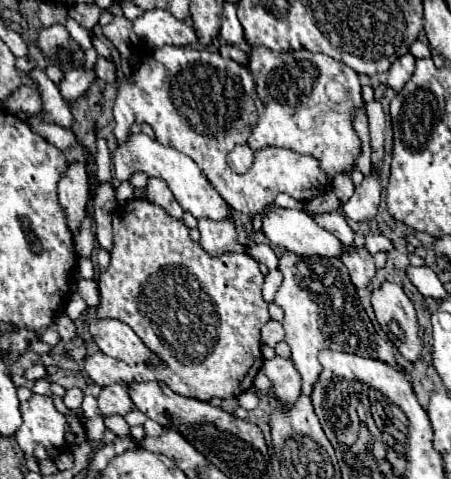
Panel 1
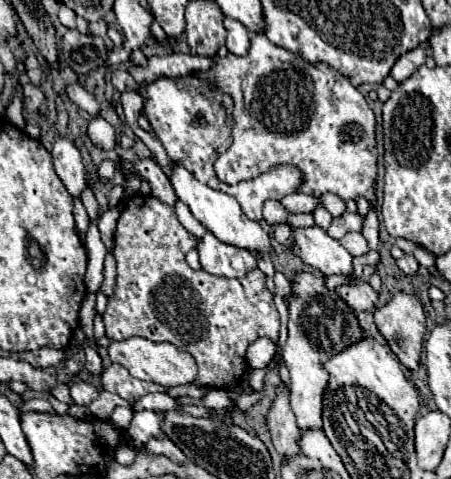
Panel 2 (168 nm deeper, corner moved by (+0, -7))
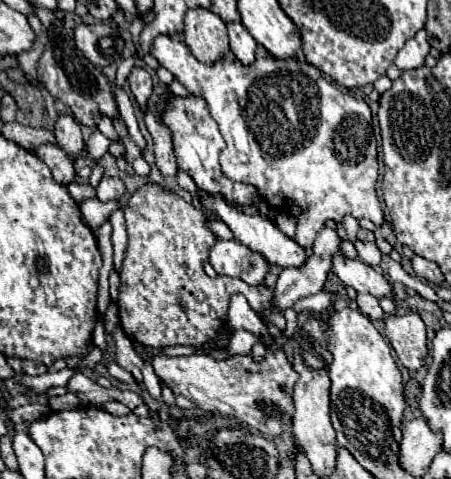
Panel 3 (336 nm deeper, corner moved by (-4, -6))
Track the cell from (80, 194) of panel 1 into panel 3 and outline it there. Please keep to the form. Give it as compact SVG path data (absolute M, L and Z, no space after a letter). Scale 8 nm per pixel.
M59 115L53 133L55 133L57 145L59 145L67 155L81 155L81 153L83 153L85 143L83 143L83 137L81 137L79 123L77 123L73 117L69 117L69 115Z

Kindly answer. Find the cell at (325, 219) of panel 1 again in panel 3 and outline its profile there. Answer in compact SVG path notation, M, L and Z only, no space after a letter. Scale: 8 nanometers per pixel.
M357 239L353 245L355 245L361 261L365 261L367 265L379 265L379 261L381 261L381 251L377 249L375 243L367 243L367 241L359 241L359 239Z

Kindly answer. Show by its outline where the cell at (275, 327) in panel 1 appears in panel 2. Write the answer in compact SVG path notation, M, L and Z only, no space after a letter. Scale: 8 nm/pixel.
M257 338L249 344L245 352L245 360L251 368L265 368L275 354L275 344L269 338Z

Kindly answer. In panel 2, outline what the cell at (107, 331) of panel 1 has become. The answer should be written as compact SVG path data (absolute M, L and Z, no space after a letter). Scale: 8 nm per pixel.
M127 338L121 342L113 342L109 346L109 356L113 362L125 366L131 376L161 384L161 386L183 386L183 384L195 382L197 378L197 364L193 356L189 356L189 352L179 350L175 344L169 344L169 342L155 344L145 338Z

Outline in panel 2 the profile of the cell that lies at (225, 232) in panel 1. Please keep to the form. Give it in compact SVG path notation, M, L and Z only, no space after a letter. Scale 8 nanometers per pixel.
M207 232L199 240L197 250L203 270L213 276L243 278L253 268L257 268L257 258L249 250L239 250L231 244L225 244L217 240L211 232Z

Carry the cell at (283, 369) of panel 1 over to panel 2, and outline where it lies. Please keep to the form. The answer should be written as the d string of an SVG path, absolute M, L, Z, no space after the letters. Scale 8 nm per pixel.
M285 386L277 388L277 400L273 402L273 408L267 416L267 426L271 432L273 446L283 458L291 458L299 454L301 432L297 428L293 410L289 406L289 392Z

